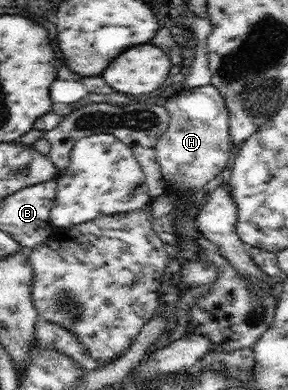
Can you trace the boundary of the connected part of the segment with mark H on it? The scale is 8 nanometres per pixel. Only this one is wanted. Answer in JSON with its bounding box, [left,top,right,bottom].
[156,85,233,191]

